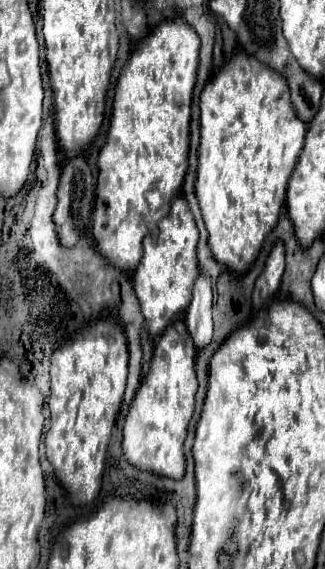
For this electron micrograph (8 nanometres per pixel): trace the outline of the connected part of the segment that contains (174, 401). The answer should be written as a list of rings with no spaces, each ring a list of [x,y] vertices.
[[[181,320],[167,326],[165,334],[155,340],[149,374],[133,398],[123,428],[123,454],[131,466],[173,480],[185,476],[183,444],[195,412],[197,392],[195,356],[197,350],[191,346],[191,336]]]

